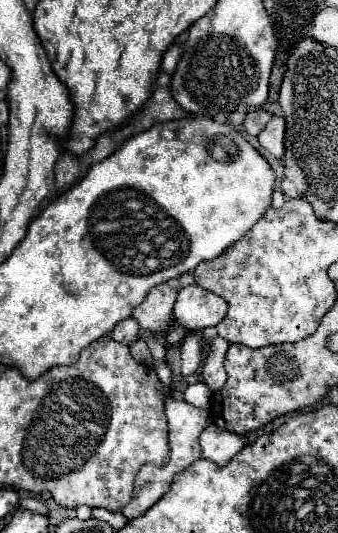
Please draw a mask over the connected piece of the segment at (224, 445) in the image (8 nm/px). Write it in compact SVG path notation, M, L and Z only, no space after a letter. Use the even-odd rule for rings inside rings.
M209 424L199 440L203 448L203 458L209 458L219 466L225 466L247 444L247 436L221 430L217 424Z

